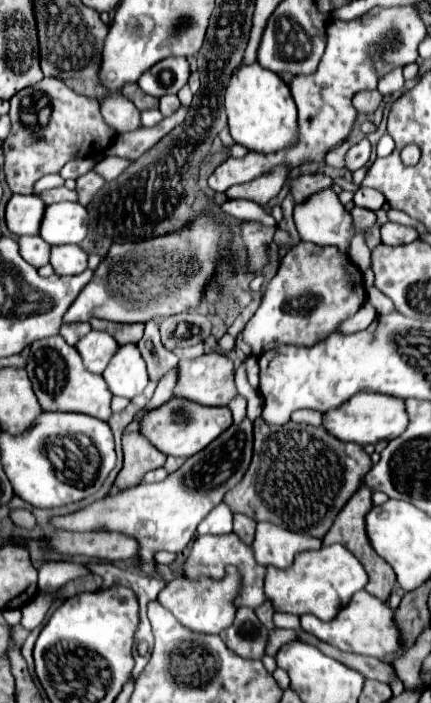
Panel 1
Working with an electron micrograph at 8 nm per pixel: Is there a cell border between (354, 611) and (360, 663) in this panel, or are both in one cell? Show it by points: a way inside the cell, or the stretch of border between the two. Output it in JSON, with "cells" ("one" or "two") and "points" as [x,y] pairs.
{"cells":"two","points":[[301,630],[315,635],[320,641],[325,641],[342,651],[382,660]]}

